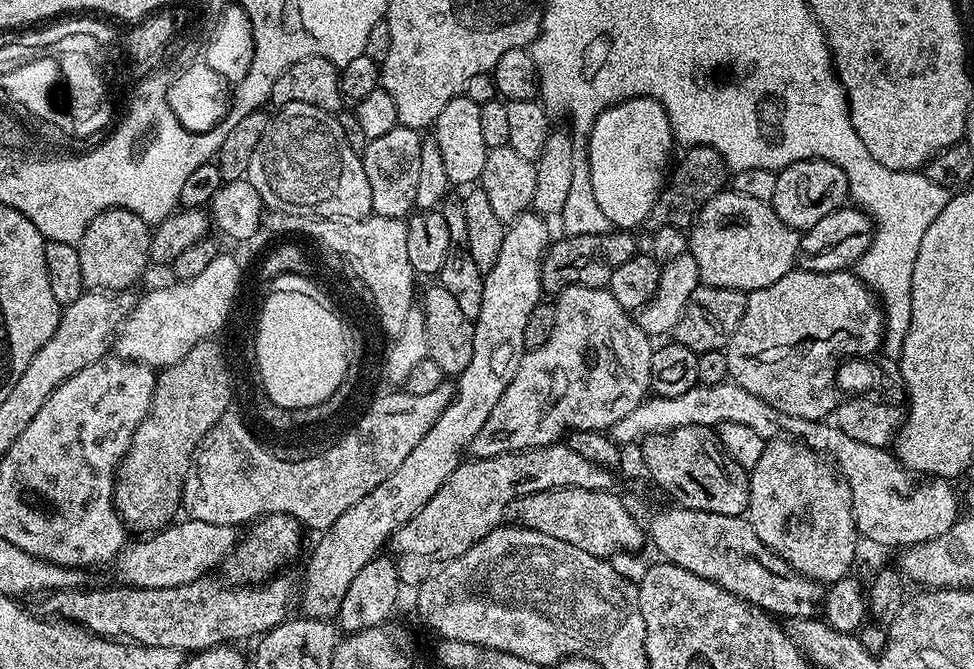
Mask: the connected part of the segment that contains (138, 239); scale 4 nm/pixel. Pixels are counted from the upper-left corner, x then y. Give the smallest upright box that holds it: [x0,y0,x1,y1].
[76,208,152,292]

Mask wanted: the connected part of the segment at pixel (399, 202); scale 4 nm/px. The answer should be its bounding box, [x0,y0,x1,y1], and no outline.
[362,126,422,218]

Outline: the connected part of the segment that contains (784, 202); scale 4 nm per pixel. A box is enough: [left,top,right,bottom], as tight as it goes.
[771,160,848,230]

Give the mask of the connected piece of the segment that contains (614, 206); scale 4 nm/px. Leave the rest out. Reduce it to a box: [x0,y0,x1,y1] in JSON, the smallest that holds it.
[586,96,674,230]

